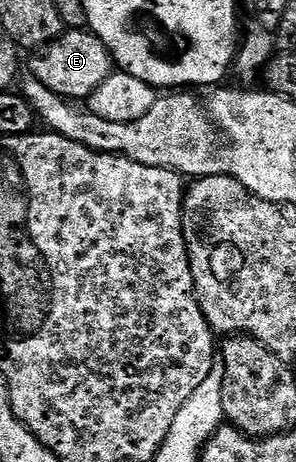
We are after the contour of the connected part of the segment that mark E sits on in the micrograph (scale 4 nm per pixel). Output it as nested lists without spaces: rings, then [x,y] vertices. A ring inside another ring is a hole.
[[[65,30],[55,39],[48,41],[36,49],[37,52],[30,60],[27,60],[27,68],[29,64],[28,75],[32,79],[38,80],[47,86],[47,90],[51,90],[57,96],[64,96],[70,101],[78,101],[79,98],[92,97],[93,91],[99,87],[108,77],[110,72],[114,71],[115,65],[113,57],[107,50],[107,46],[103,46],[101,39],[93,35],[89,30]]]

